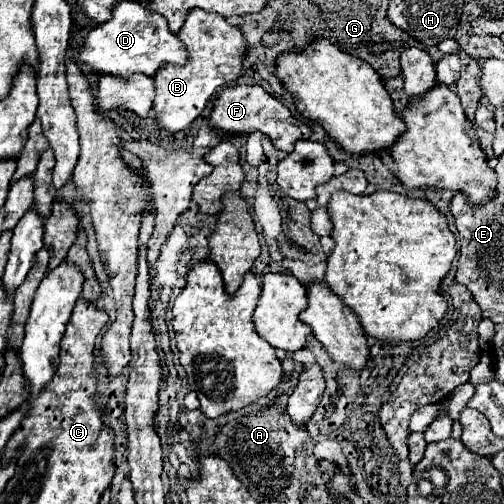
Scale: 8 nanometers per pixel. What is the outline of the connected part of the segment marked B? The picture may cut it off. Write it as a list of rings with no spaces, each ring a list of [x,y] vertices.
[[[192,9],[188,11],[188,17],[178,37],[188,51],[186,65],[162,65],[160,71],[156,71],[152,77],[156,85],[156,121],[162,129],[170,133],[178,133],[190,127],[190,123],[204,111],[206,103],[212,99],[216,89],[242,75],[244,37],[240,29],[230,25],[224,17],[206,13],[202,9]]]

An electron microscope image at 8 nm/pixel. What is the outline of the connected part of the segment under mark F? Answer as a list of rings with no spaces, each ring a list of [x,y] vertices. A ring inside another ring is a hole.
[[[234,85],[234,87],[226,87],[216,103],[214,103],[214,111],[210,115],[210,125],[216,129],[222,129],[226,133],[254,133],[260,131],[264,135],[268,135],[274,143],[276,149],[282,149],[286,153],[290,153],[294,149],[294,141],[298,139],[308,139],[310,137],[310,127],[296,119],[288,107],[284,107],[276,97],[272,97],[270,93],[266,93],[260,85]]]

